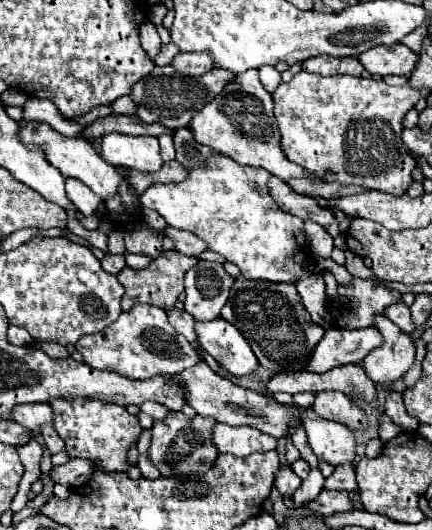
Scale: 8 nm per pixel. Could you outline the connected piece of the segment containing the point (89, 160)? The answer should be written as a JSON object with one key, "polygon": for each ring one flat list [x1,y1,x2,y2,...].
{"polygon":[[19,120,19,134,17,138,23,144,35,146,45,154,45,160,49,160,49,164,53,164,65,178,77,178,81,180,85,186,89,186,95,194,99,194,101,198,111,196,117,192,119,184,123,182,121,174,109,164,105,162,99,154,95,154,93,146,89,140,83,138,67,138,63,134,59,134,57,130,53,130,47,122,27,122,27,120]]}

